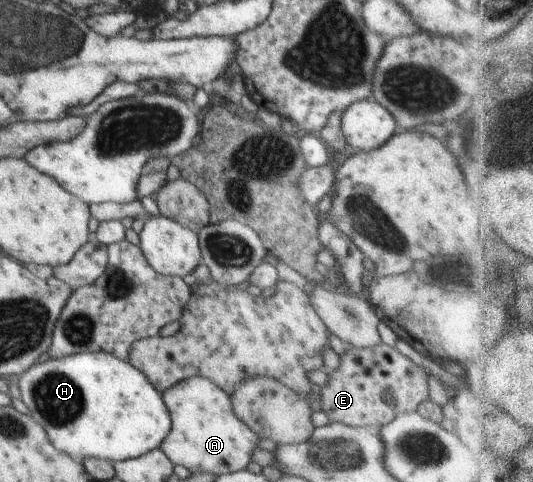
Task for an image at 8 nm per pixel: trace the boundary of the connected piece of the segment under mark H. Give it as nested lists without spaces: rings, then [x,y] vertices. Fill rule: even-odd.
[[[103,351],[38,361],[18,377],[17,385],[22,393],[20,399],[30,409],[30,416],[44,426],[50,443],[78,463],[82,463],[84,458],[95,457],[113,464],[143,456],[158,449],[172,429],[171,415],[162,392],[128,360]]]

